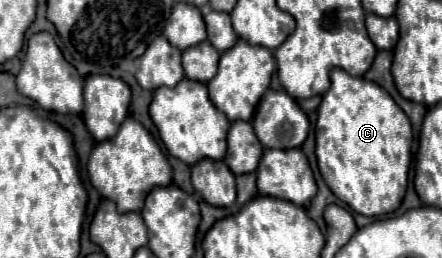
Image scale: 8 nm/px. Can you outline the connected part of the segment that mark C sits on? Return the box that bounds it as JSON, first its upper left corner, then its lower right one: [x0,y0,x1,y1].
[314,70,412,216]

